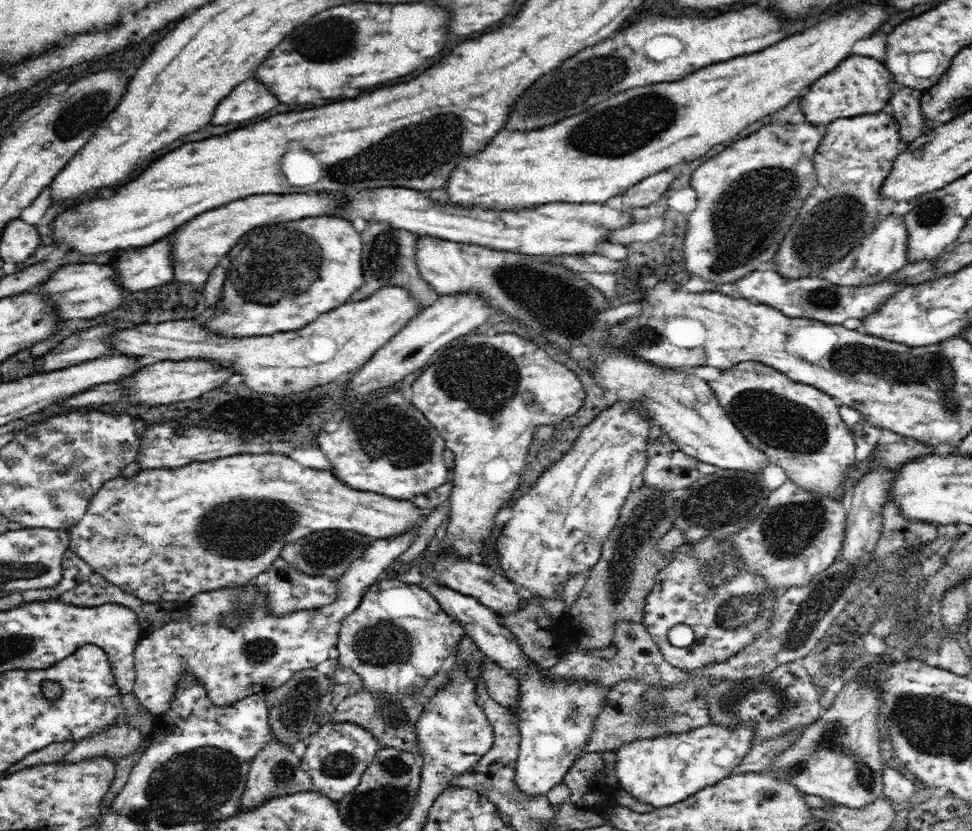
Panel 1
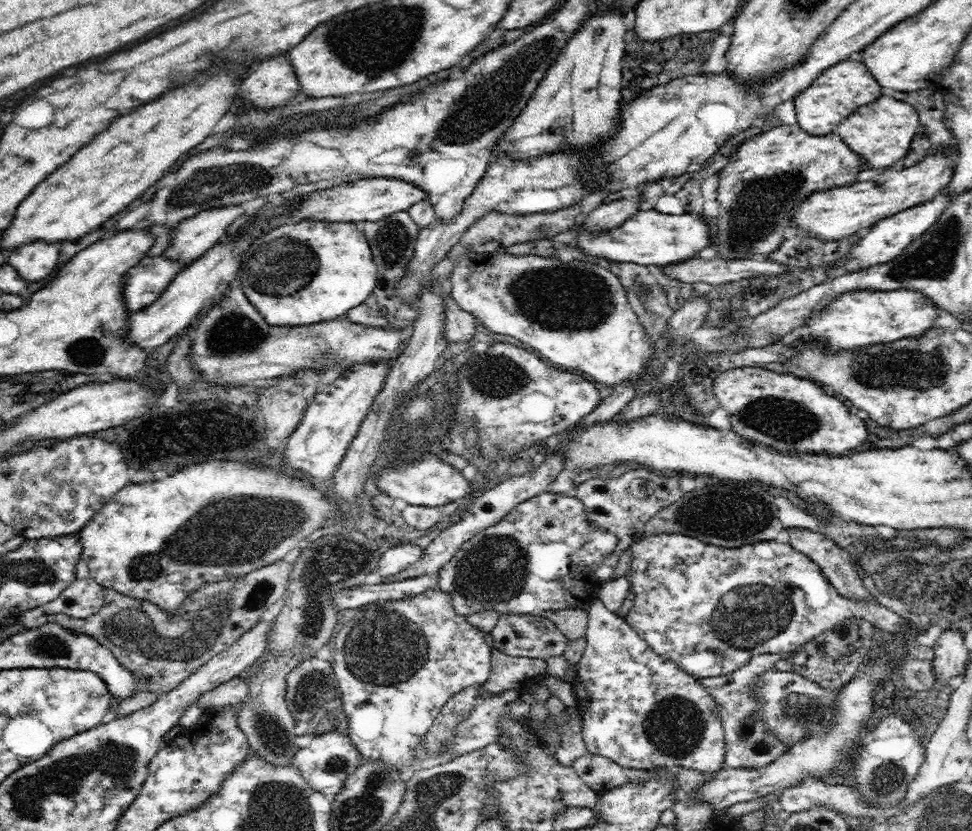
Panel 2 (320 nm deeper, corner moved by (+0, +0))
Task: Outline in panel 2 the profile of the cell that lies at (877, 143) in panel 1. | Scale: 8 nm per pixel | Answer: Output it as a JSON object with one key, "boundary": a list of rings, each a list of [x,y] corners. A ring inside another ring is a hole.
{"boundary":[[[880,96],[874,104],[858,108],[858,112],[844,124],[839,124],[837,130],[844,142],[866,160],[868,168],[884,168],[895,165],[906,156],[918,124],[918,114],[912,105],[894,100],[892,96]]]}

